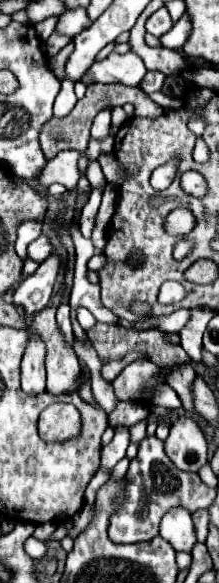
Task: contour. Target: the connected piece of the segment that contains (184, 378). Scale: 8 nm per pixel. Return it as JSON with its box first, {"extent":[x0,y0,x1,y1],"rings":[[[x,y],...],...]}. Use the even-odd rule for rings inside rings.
{"extent":[169,365,197,415],"rings":[[[179,365],[179,367],[173,367],[171,373],[169,373],[169,385],[177,391],[179,399],[183,401],[183,409],[197,415],[195,413],[195,407],[193,407],[193,393],[191,393],[191,385],[195,381],[195,371],[193,371],[193,365]]]}

